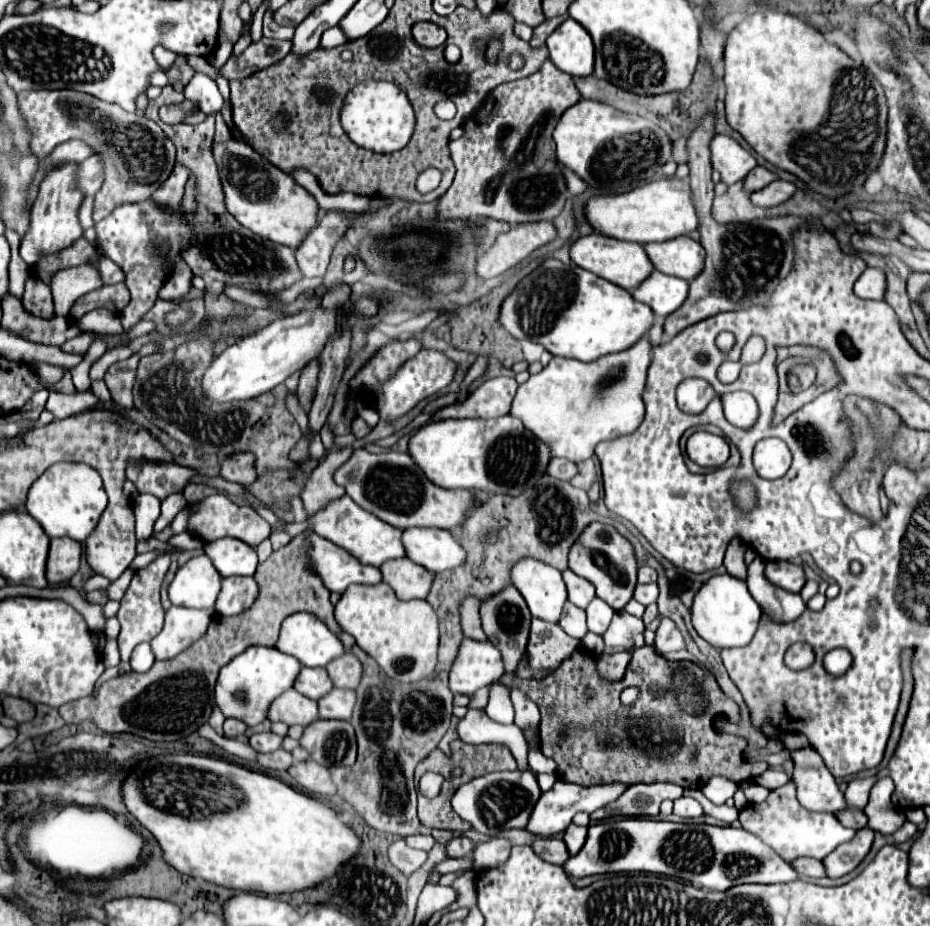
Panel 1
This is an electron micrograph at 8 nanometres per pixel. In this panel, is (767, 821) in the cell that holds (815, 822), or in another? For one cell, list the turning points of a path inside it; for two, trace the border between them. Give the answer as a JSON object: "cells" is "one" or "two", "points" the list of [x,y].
{"cells":"one","points":[[792,830]]}

